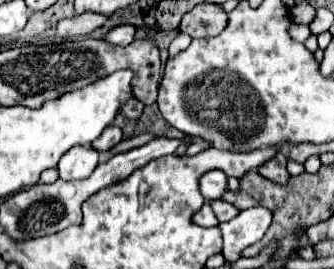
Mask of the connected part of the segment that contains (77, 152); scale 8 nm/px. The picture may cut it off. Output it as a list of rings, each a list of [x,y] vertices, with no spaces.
[[[92,146],[86,148],[70,148],[66,156],[58,162],[58,172],[62,180],[78,180],[88,178],[98,166],[98,152]]]

